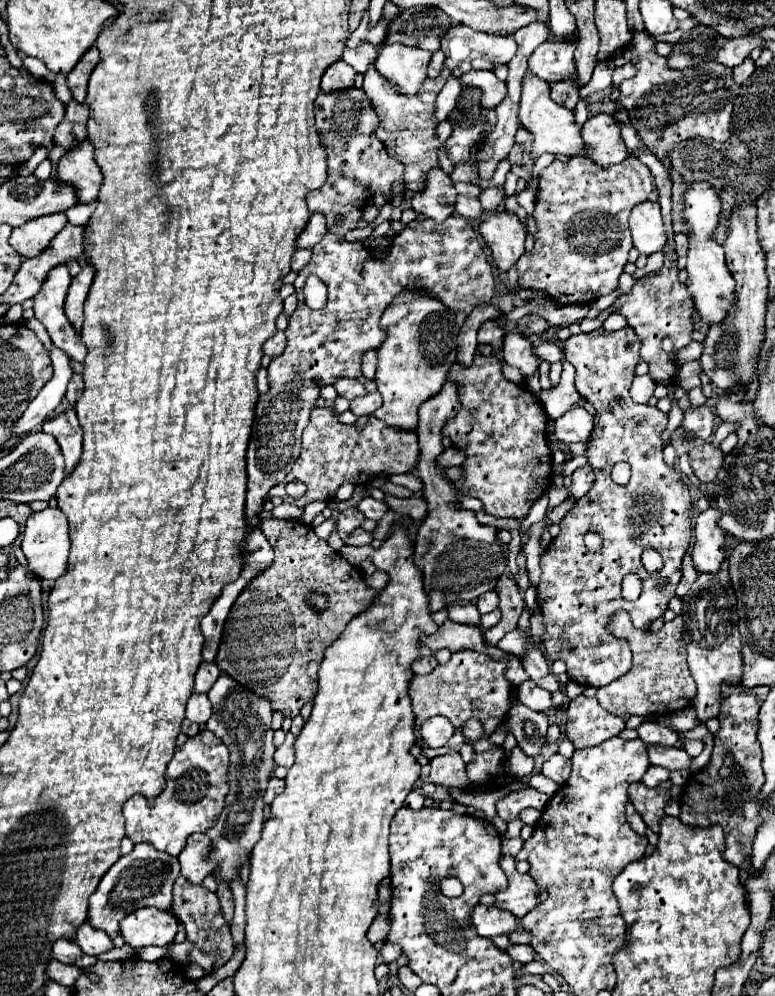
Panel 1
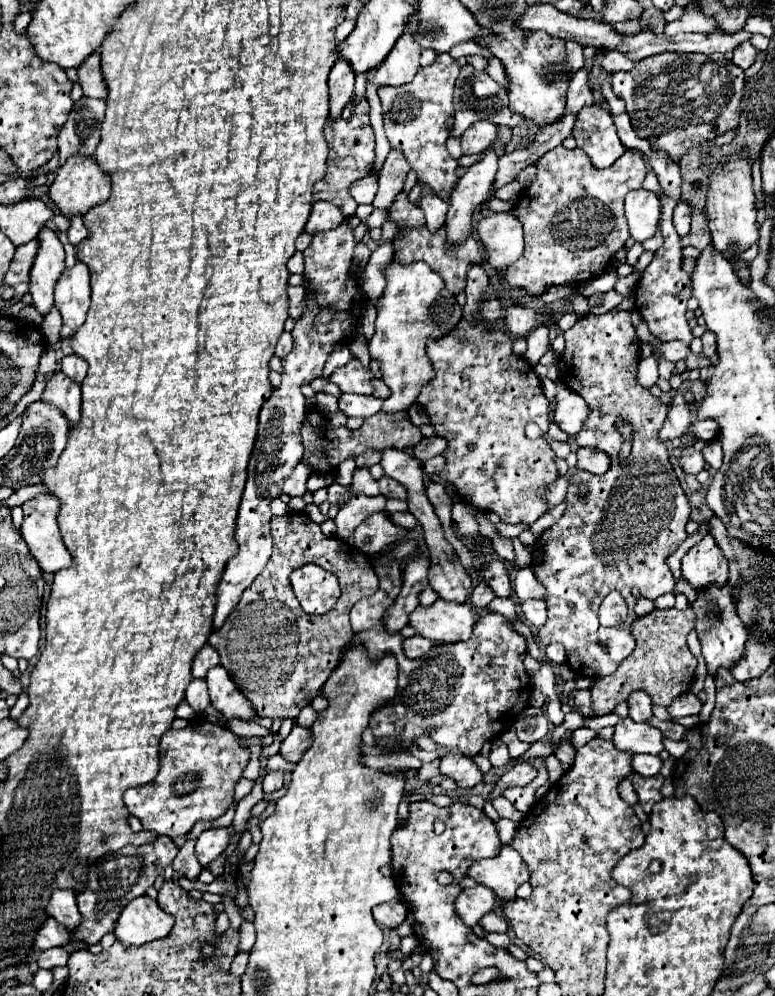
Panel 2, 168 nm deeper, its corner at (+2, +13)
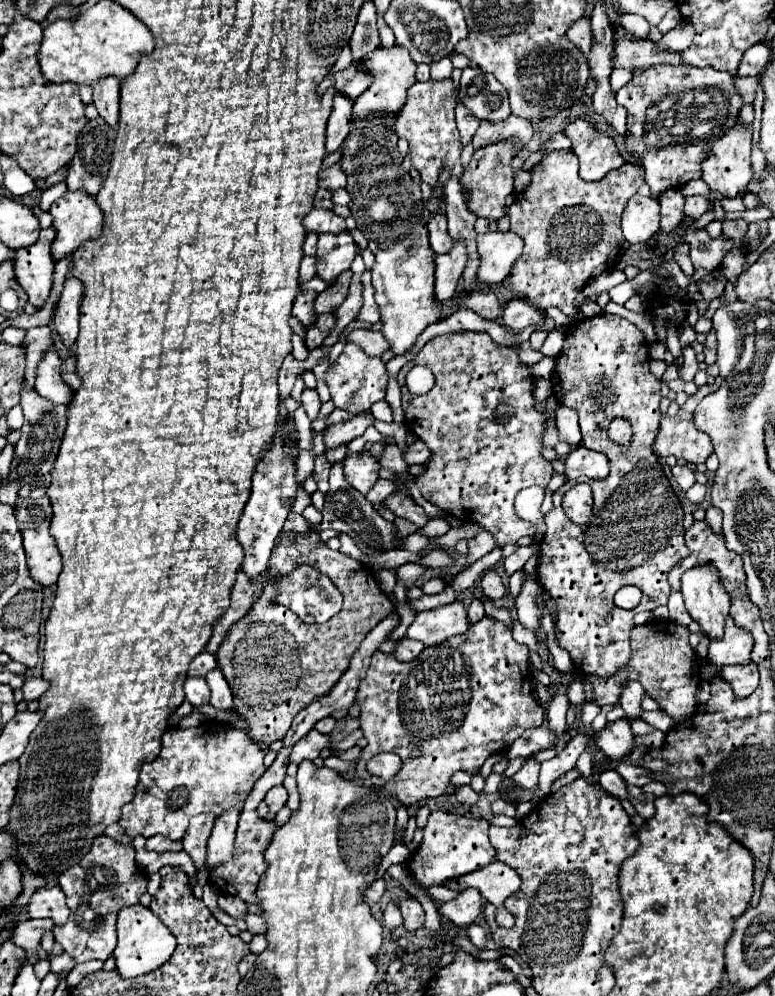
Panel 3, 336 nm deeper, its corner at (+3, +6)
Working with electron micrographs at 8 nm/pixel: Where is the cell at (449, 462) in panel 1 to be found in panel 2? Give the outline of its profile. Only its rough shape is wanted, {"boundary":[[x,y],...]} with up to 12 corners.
{"boundary":[[440,436],[422,438],[412,454],[426,462],[448,446]]}

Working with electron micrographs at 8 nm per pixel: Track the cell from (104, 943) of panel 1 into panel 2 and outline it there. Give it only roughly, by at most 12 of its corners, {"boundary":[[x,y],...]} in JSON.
{"boundary":[[70,888],[54,890],[46,906],[48,916],[66,928],[82,918],[76,894]]}

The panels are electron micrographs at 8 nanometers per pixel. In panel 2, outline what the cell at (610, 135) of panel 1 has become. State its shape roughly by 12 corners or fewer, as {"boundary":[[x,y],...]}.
{"boundary":[[578,112],[572,134],[596,168],[626,152],[610,112]]}

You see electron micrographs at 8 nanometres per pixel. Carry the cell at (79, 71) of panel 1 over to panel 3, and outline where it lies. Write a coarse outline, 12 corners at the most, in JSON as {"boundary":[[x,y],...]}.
{"boundary":[[105,77],[93,85],[93,105],[117,127],[119,79]]}

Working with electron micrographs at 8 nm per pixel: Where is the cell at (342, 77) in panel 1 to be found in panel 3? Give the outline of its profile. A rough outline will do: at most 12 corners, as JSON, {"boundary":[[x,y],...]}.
{"boundary":[[335,95],[327,123],[327,153],[349,133],[353,101]]}

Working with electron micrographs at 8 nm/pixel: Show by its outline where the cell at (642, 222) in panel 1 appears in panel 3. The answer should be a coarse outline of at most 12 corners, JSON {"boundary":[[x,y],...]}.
{"boundary":[[633,195],[621,217],[623,237],[647,243],[659,229],[655,197]]}

